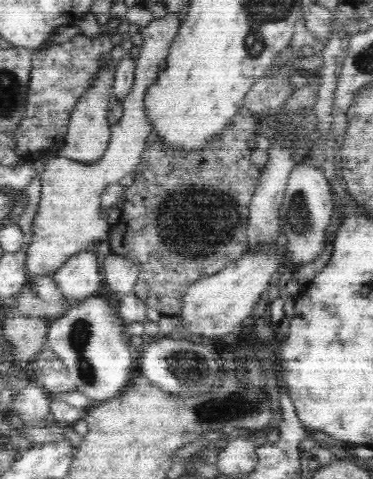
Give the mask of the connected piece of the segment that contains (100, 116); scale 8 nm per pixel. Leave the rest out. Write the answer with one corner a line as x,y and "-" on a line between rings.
109,60
107,65
100,70
99,76
92,82
92,88
85,90
85,94
77,102
76,108
72,110
64,142
56,150
60,155
81,163
92,163
103,156
110,141
111,124
107,120
107,109
114,96
112,92
114,76
115,67

